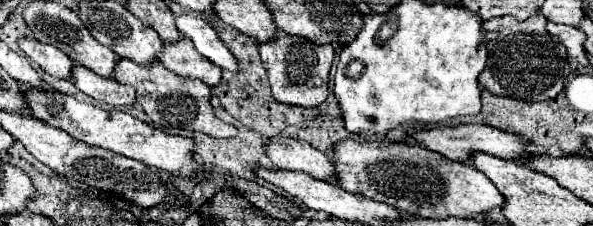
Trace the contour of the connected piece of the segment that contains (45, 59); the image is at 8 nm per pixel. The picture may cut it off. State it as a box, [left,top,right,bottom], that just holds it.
[30,46,74,80]

